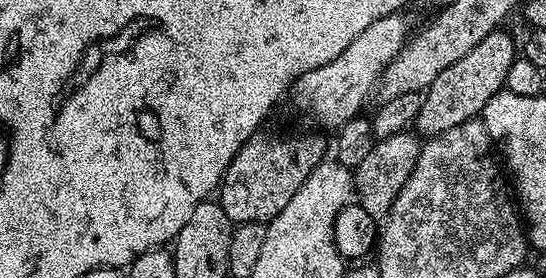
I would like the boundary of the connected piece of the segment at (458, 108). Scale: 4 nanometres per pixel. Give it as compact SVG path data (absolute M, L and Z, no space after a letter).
M495 31L486 35L462 59L440 72L428 86L412 124L421 138L437 137L450 127L477 118L493 95L504 88L506 71L510 71L510 63L514 63L518 56L517 42L515 45L511 35L504 32Z

